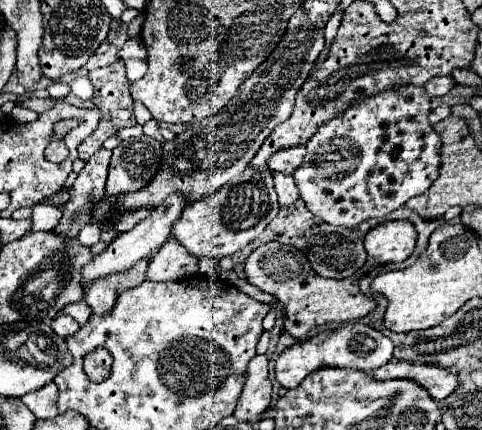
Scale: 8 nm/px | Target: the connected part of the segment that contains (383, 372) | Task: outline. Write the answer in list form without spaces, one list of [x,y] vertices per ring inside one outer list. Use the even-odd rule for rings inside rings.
[[[405,361],[387,363],[387,365],[379,367],[379,369],[373,369],[371,377],[377,377],[377,381],[415,379],[437,401],[449,397],[457,389],[457,385],[459,385],[457,375],[447,371],[447,369],[443,369],[443,367],[435,367],[435,365],[409,365]]]

